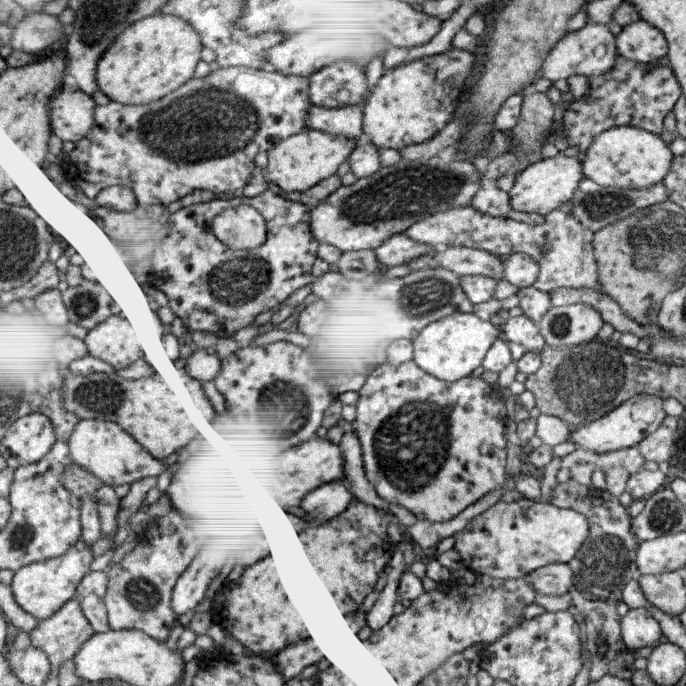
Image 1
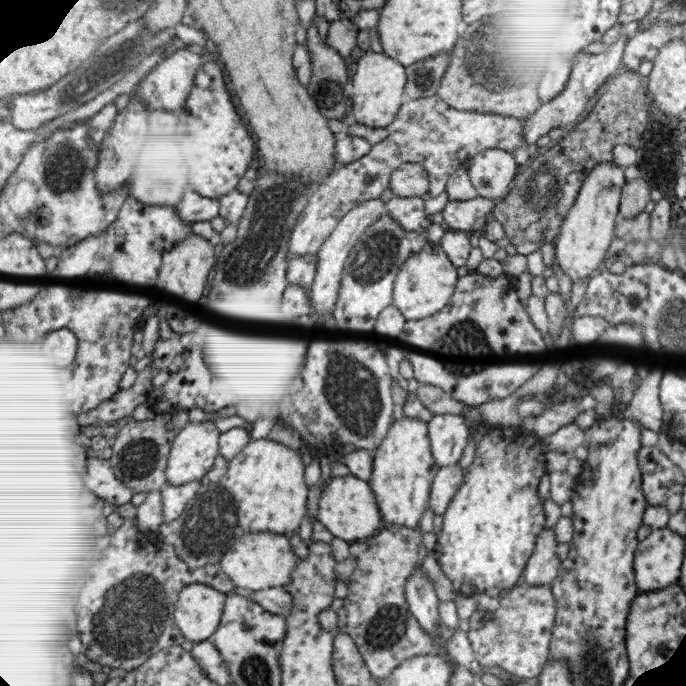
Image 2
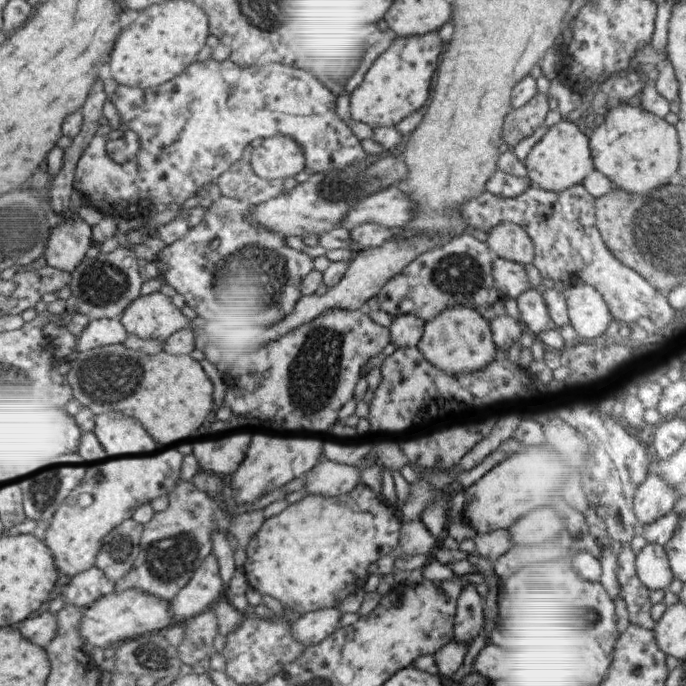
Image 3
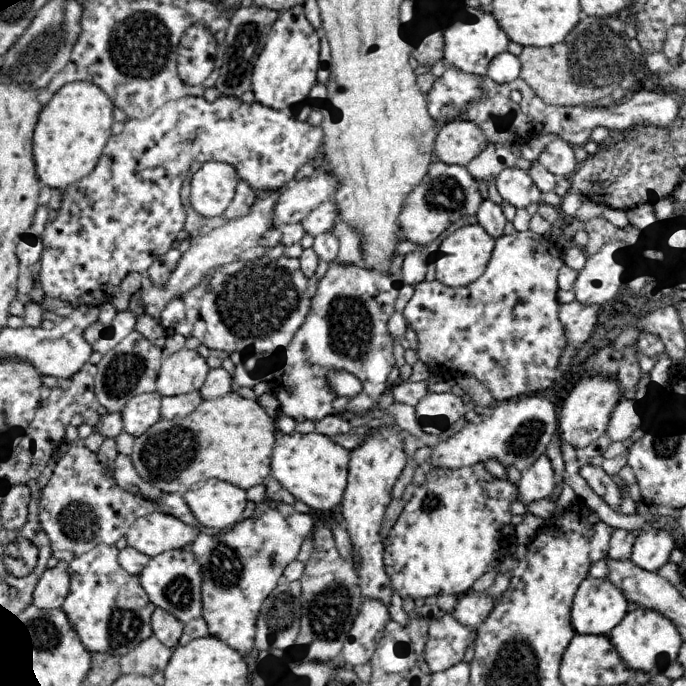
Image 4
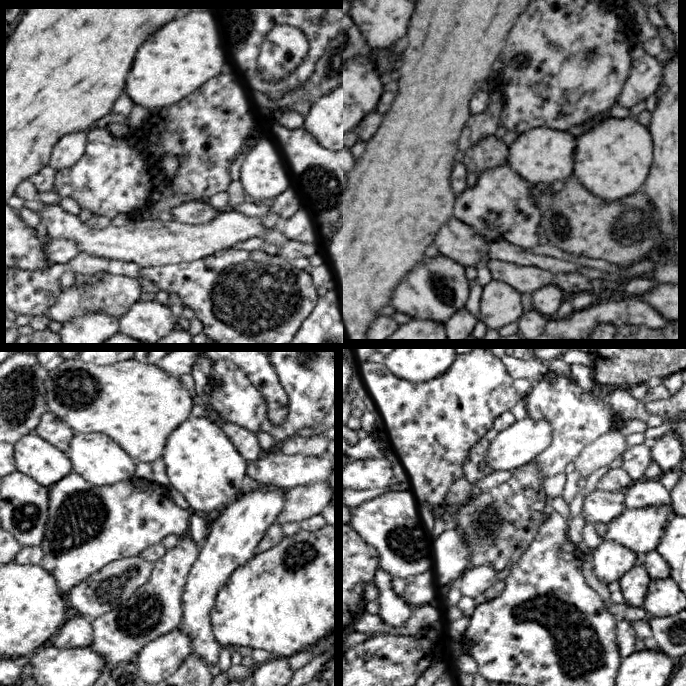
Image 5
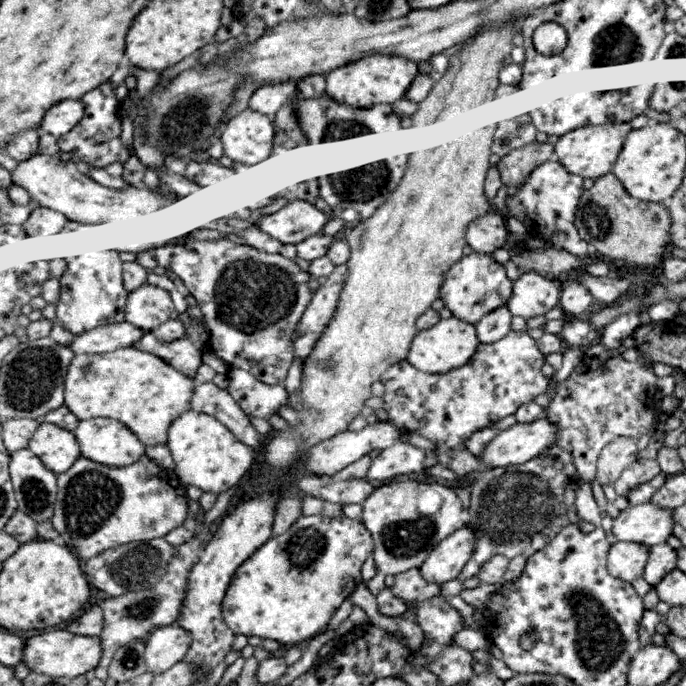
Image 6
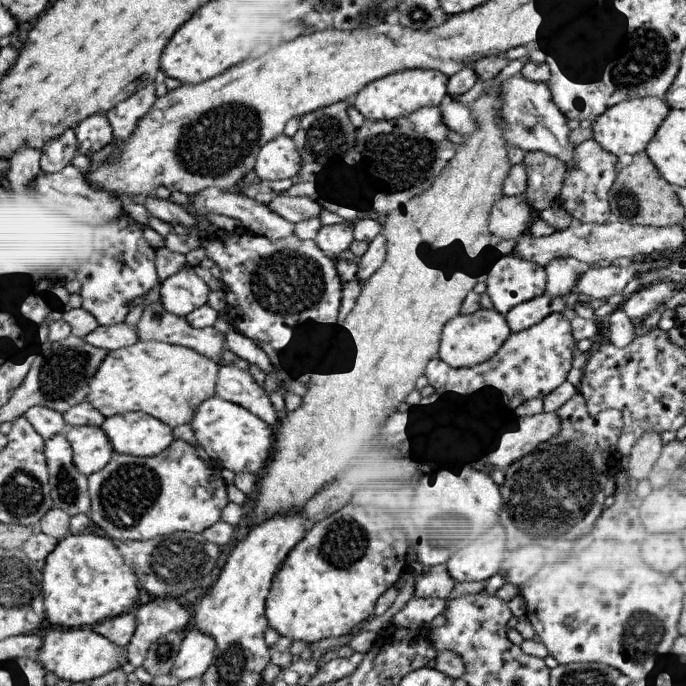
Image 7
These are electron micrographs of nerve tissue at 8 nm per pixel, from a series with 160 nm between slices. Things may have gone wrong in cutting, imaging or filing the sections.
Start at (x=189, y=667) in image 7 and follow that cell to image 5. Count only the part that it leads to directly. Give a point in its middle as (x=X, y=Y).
(x=161, y=659)

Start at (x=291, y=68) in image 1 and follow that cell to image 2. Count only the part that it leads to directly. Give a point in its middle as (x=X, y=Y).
(x=119, y=153)

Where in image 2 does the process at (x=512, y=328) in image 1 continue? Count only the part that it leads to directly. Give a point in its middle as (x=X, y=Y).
(x=457, y=216)

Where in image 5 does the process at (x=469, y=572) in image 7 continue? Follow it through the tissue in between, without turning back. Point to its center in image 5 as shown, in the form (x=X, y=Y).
(x=446, y=561)

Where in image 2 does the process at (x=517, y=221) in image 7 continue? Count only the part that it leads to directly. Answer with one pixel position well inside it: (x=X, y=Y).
(x=410, y=180)

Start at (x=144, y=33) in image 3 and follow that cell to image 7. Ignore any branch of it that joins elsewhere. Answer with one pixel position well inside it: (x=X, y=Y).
(x=225, y=33)

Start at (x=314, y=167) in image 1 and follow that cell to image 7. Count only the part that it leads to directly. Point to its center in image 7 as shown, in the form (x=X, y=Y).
(x=280, y=160)

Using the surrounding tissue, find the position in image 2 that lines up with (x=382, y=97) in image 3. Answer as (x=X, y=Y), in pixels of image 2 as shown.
(x=209, y=167)

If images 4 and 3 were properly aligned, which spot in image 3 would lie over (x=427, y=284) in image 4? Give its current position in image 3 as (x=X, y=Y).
(x=410, y=351)

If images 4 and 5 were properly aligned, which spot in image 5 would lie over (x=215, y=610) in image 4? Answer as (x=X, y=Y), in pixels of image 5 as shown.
(x=54, y=552)

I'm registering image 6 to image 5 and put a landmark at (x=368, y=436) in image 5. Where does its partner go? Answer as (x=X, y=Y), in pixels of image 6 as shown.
(x=372, y=429)

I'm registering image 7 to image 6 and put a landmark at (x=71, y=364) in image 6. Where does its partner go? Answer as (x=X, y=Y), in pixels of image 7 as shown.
(x=105, y=358)

